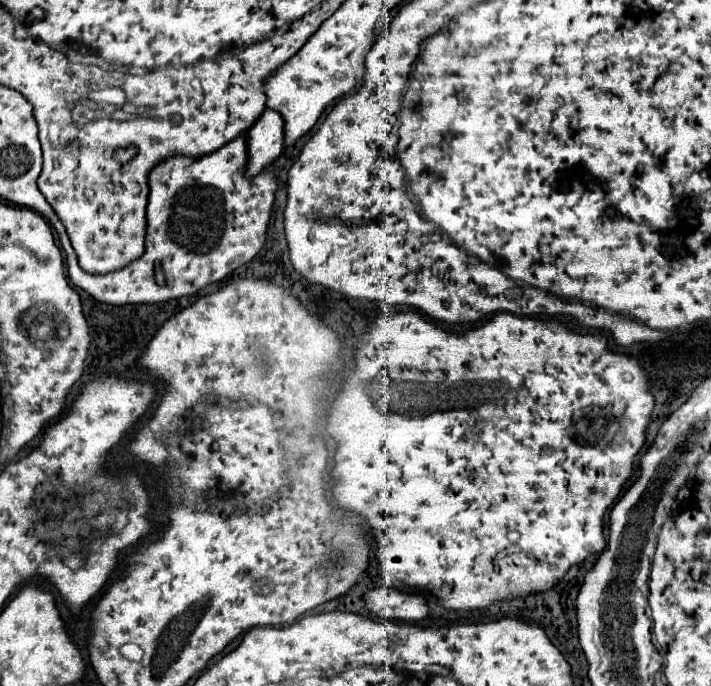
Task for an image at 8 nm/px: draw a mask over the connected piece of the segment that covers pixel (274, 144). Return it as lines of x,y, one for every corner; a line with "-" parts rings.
265,110
263,116
247,132
247,170
245,176
257,176
263,168
273,164
283,152
283,118

